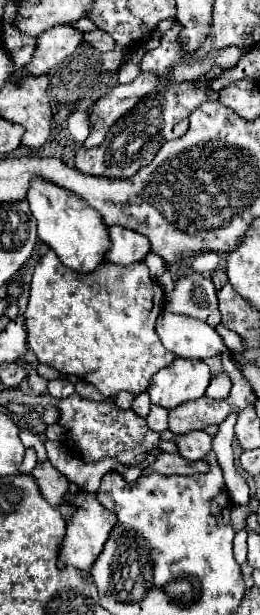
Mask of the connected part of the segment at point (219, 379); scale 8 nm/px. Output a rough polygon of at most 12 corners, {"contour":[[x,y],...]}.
{"contour":[[216,373],[206,389],[210,399],[230,393],[228,373]]}

